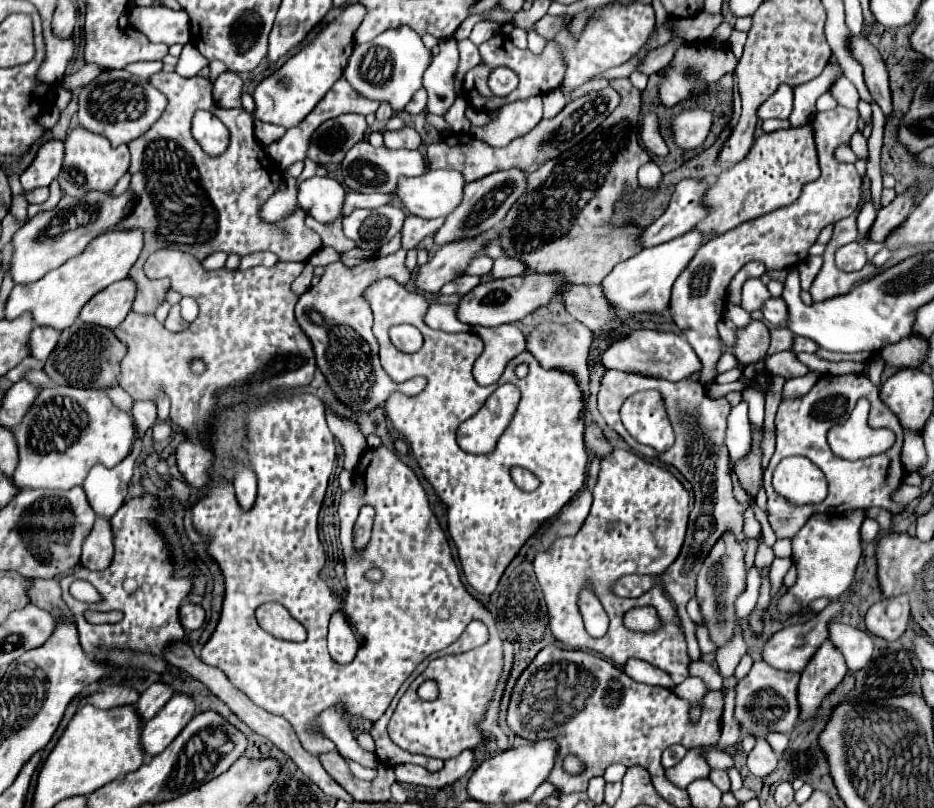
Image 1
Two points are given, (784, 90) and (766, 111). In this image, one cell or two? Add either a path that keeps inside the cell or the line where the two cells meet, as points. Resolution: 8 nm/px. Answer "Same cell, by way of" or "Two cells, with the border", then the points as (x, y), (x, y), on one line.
Same cell, by way of (774, 100)

